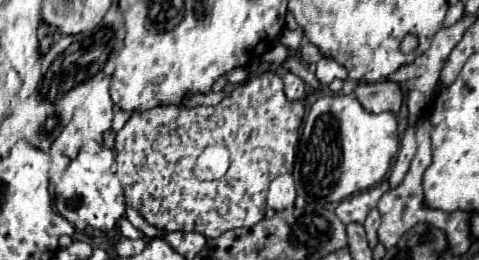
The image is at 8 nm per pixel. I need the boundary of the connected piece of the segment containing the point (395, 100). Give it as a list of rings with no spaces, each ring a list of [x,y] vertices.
[[[380,81],[380,83],[360,83],[354,91],[360,105],[370,113],[384,113],[392,111],[398,115],[402,107],[402,89],[398,83]]]

